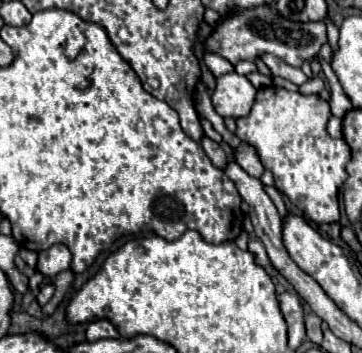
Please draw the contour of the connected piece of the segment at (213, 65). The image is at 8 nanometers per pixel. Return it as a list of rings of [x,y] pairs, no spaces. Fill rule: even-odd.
[[[208,53],[208,55],[204,55],[202,61],[204,61],[204,65],[212,71],[214,77],[220,77],[222,73],[230,73],[230,71],[234,69],[224,57],[218,57],[218,55],[210,55],[210,53]]]

